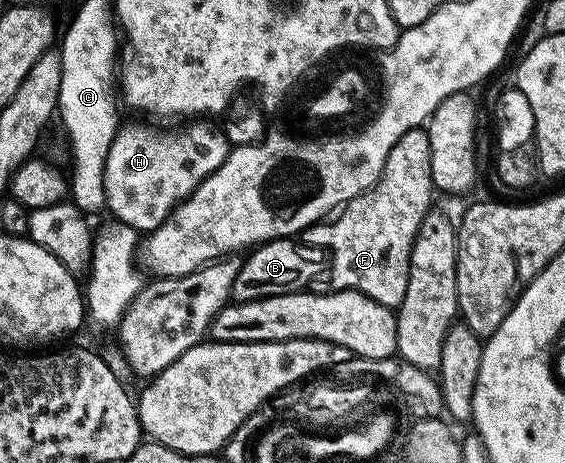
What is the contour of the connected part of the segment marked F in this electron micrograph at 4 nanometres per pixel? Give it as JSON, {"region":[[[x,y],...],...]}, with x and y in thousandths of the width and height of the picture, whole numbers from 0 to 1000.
{"region":[[[752,274],[731,276],[694,315],[669,391],[628,432],[614,432],[596,460],[598,475],[565,479],[542,495],[538,516],[545,525],[584,536],[591,551],[582,620],[593,631],[630,629],[681,663],[704,667],[722,626],[733,516],[743,479],[763,456],[761,415],[768,413],[761,287]]]}

